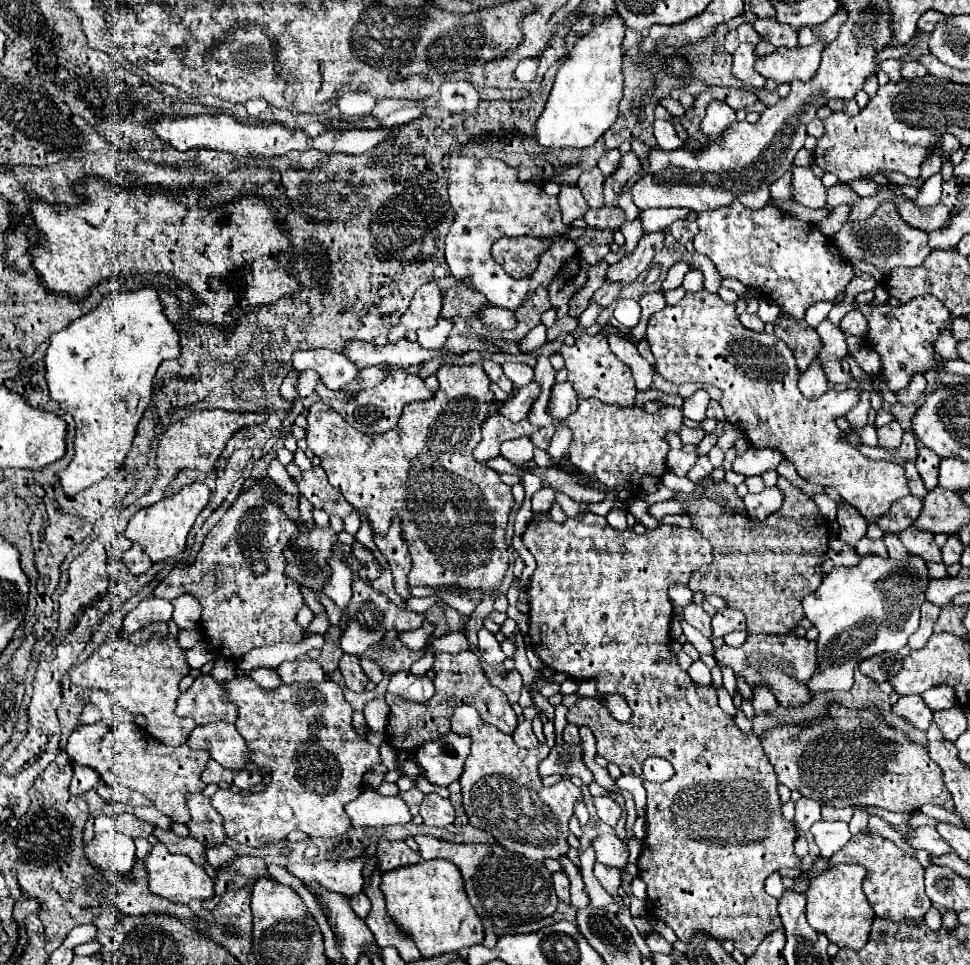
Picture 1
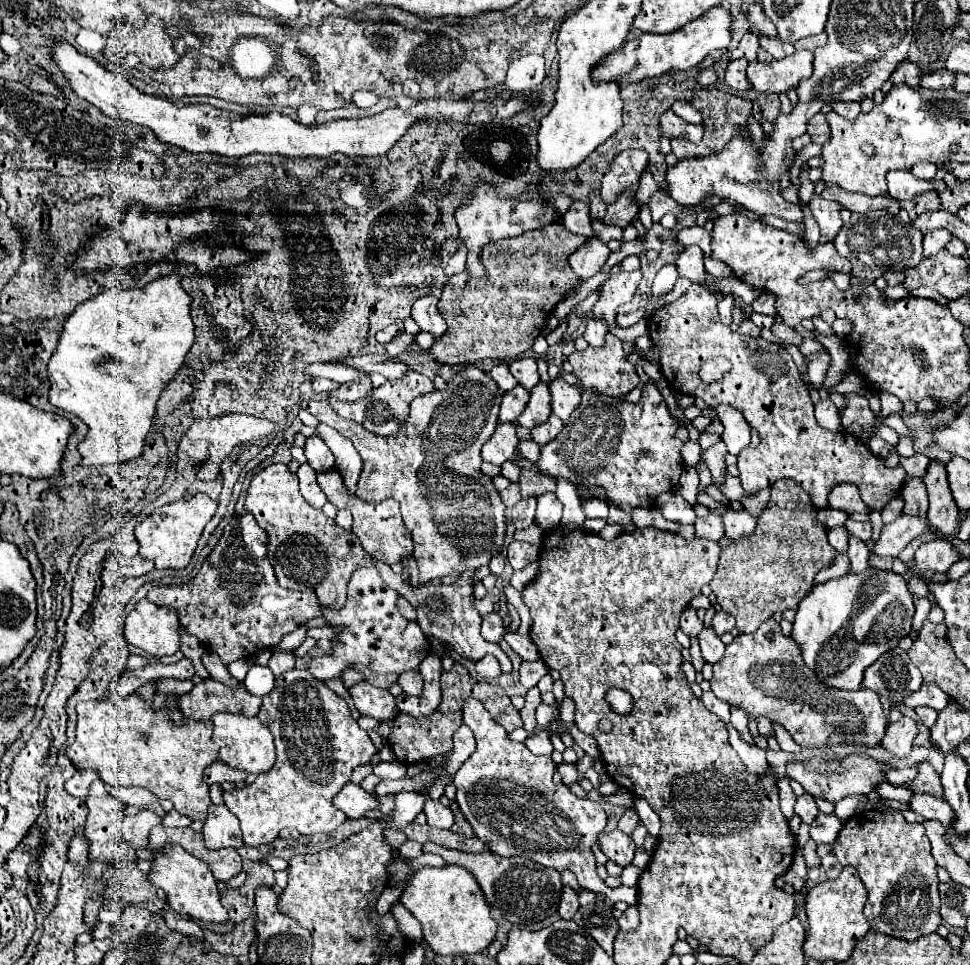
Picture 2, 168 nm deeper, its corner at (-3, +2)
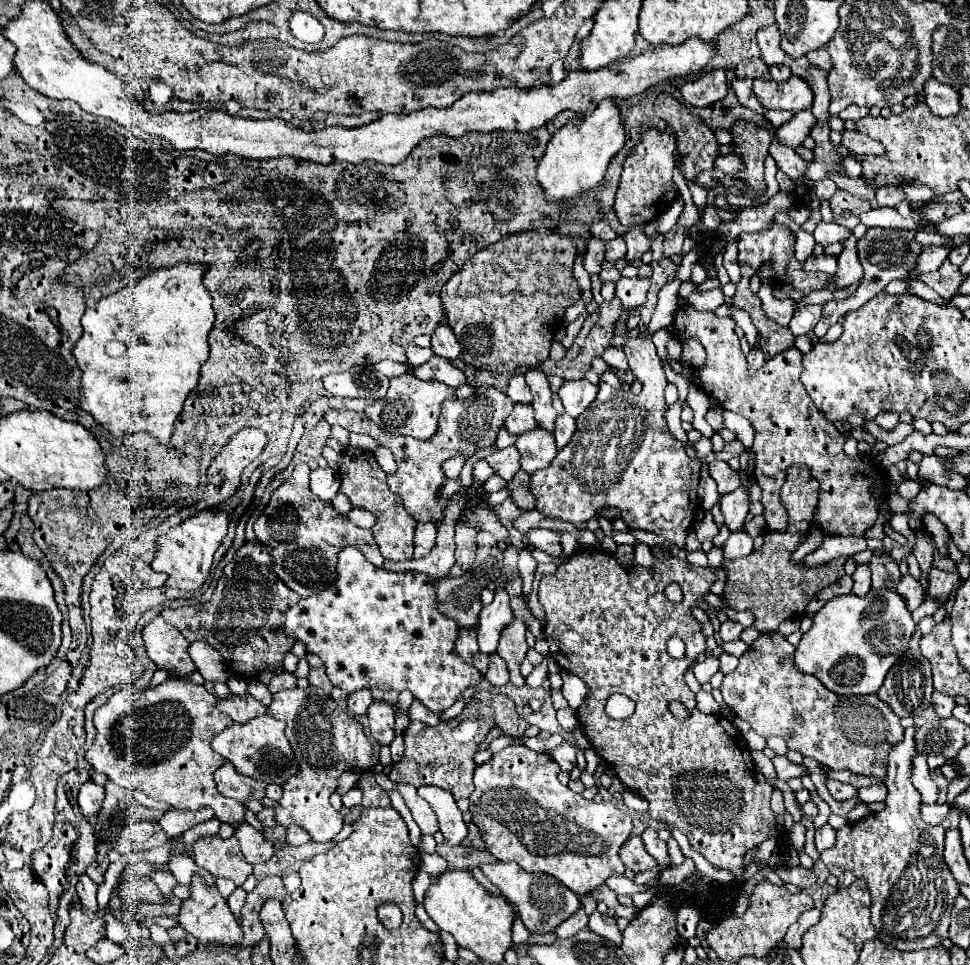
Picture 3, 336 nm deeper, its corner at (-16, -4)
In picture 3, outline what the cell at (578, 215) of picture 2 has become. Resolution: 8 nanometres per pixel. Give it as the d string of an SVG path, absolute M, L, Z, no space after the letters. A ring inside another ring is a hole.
M590 237L590 241L588 241L588 251L586 251L586 255L584 255L584 269L590 273L590 275L598 275L600 273L600 265L602 265L602 261L604 261L604 243L602 241L598 241L598 239L594 239L594 237Z

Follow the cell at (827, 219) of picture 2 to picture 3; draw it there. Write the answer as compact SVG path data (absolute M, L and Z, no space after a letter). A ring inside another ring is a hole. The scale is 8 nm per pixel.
M854 235L850 239L846 239L844 243L844 251L838 257L838 273L836 273L836 289L842 289L846 285L858 283L864 275L862 265L858 261L858 253L856 253L856 239Z

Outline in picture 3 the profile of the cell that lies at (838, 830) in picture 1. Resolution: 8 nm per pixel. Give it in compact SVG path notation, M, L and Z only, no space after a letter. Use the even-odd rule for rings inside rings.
M824 825L824 827L816 829L814 843L816 843L816 849L818 849L818 851L824 851L824 849L832 847L834 841L836 841L836 831L834 831L830 825Z

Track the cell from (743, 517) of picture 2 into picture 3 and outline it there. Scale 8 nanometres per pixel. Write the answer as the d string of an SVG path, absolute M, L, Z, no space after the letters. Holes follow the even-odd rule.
M742 529L736 533L730 533L728 541L724 543L722 551L724 551L724 559L738 559L738 557L746 557L752 553L752 537L746 535Z

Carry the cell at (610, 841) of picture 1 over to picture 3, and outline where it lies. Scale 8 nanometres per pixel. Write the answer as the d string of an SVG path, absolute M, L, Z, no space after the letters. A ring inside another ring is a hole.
M630 837L630 841L620 849L620 857L632 873L642 873L658 865L656 859L644 849L644 843L640 837Z

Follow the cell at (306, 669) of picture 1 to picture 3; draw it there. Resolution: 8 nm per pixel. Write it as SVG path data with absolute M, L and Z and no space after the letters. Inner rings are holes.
M348 547L338 555L336 581L328 589L292 605L284 615L282 631L296 641L303 641L308 653L318 655L326 665L326 675L332 685L346 693L354 693L358 689L406 689L422 705L440 713L454 705L466 687L478 685L482 681L482 673L456 653L454 643L458 639L460 625L436 609L436 581L438 579L418 571L392 573L382 567L374 567L356 547Z

